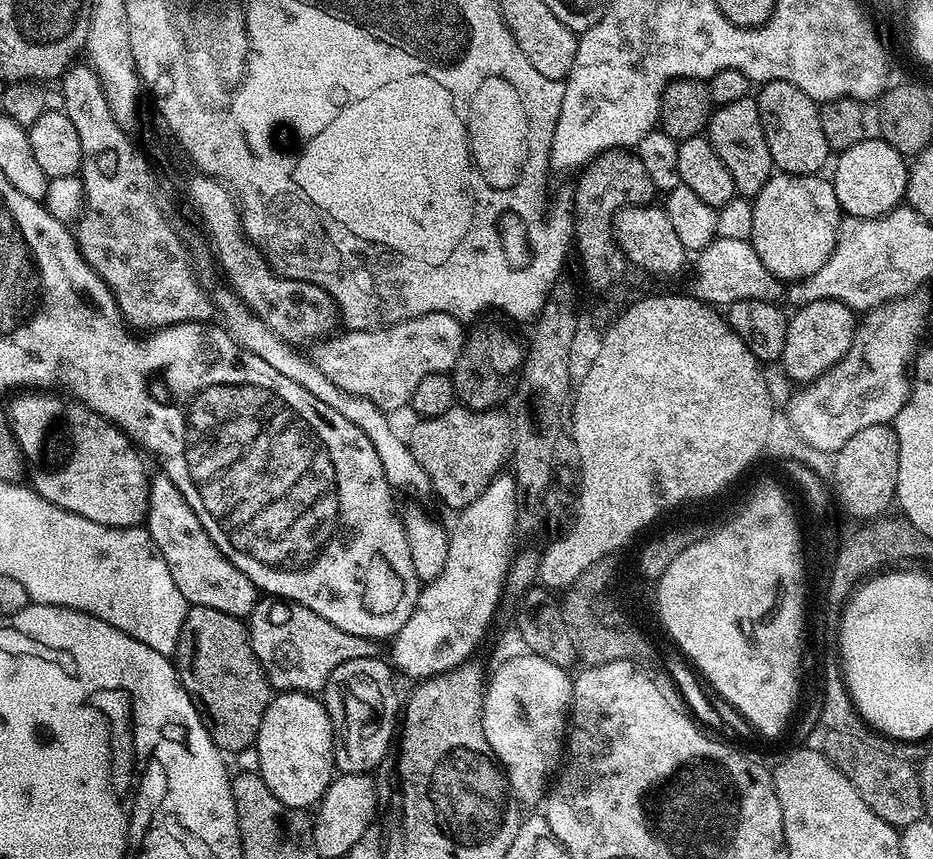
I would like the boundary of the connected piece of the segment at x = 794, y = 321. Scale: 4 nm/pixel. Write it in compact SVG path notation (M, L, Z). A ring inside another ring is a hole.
M819 300L801 304L796 313L788 316L786 346L782 350L779 363L792 382L811 382L830 369L850 350L858 327L857 313L837 300Z

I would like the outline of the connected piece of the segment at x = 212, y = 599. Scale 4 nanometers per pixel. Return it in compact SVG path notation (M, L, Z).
M163 474L153 475L148 482L148 515L146 517L146 527L150 538L158 546L162 558L166 558L166 566L170 566L170 578L174 578L174 586L182 593L182 598L186 598L189 606L210 606L210 610L222 610L222 614L247 618L252 615L254 606L258 599L258 589L222 550L206 534L202 522L194 514L190 502L182 498L182 490L170 482L170 478Z

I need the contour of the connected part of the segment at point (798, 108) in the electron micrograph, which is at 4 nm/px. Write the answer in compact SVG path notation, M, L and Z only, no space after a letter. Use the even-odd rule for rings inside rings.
M770 80L759 85L760 93L754 99L762 118L762 134L766 134L766 146L770 146L770 158L781 173L789 176L814 176L820 167L830 160L826 134L822 134L822 122L817 101L798 90L790 82Z

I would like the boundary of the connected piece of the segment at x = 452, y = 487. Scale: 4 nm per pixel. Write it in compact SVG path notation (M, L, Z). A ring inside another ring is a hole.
M453 406L446 410L446 414L438 414L427 418L417 419L412 428L412 436L407 437L408 448L414 454L418 466L428 476L431 491L436 491L436 496L448 508L462 510L478 498L490 486L493 478L501 475L500 468L509 463L512 454L512 417L504 410L476 411L473 408Z

